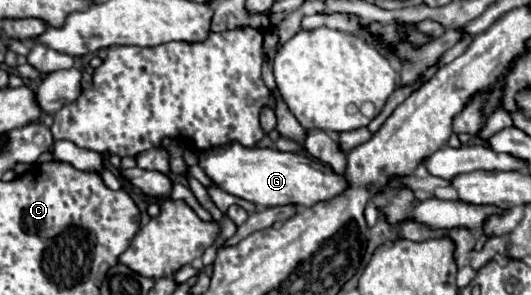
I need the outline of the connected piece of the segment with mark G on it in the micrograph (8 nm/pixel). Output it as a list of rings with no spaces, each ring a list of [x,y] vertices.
[[[240,143],[216,147],[200,153],[198,165],[226,193],[252,201],[260,207],[314,207],[316,203],[332,201],[350,187],[346,175],[338,175],[318,159],[306,153],[282,153],[278,149],[248,149]]]

